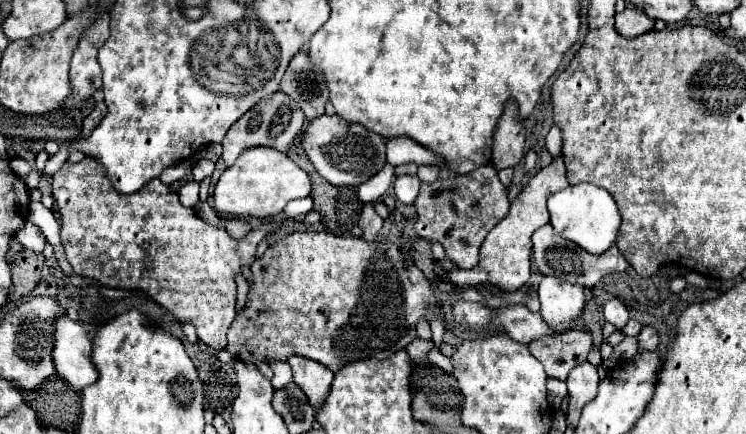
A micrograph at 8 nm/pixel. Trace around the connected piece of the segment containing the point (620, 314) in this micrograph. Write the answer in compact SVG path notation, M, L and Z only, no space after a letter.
M620 299L606 301L604 307L602 307L602 311L604 311L604 319L608 323L612 323L616 329L622 329L628 323L628 319L630 319L628 317L628 309L624 307L624 303Z

